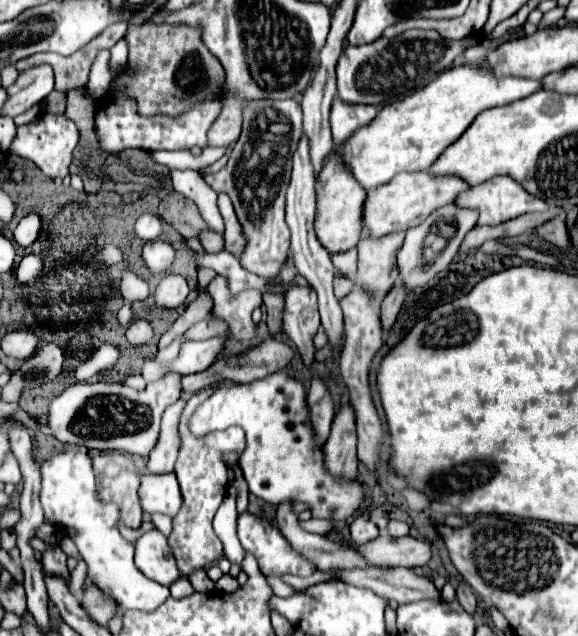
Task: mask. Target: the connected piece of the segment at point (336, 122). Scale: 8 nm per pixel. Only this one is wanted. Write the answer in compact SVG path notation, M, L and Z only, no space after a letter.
M339 98L331 106L331 130L333 130L333 144L335 150L343 148L343 144L363 126L367 126L379 114L377 106L351 106L339 102Z

